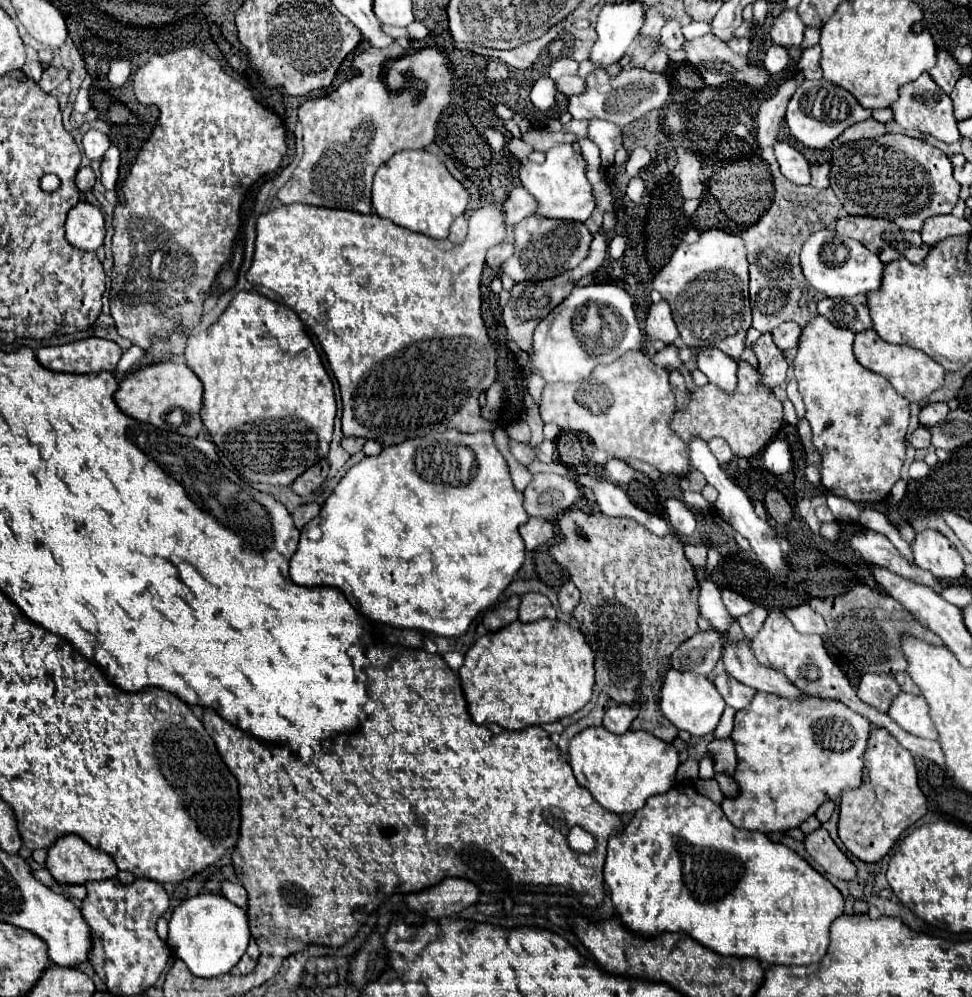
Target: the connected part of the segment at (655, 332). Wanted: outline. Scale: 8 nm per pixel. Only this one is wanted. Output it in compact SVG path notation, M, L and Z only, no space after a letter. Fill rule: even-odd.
M661 300L657 304L651 304L649 314L645 318L645 334L651 340L661 340L665 344L671 344L671 342L677 340L679 332L675 328L669 304L665 300Z

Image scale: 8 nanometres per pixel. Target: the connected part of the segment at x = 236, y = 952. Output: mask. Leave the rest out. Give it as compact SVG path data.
M197 894L183 900L169 920L167 944L177 958L181 958L191 974L201 978L213 978L211 974L229 972L245 954L249 944L247 914L221 894Z

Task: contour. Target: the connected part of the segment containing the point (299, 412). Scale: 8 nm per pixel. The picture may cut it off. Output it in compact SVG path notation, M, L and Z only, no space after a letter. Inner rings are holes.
M239 292L239 294L235 294L231 304L227 306L227 310L207 330L203 330L203 332L189 338L187 348L185 348L185 364L203 382L203 412L201 412L201 418L203 418L205 428L211 432L213 442L217 444L217 448L251 482L267 482L267 484L273 484L273 486L289 486L299 474L303 474L305 470L309 470L313 464L317 464L319 460L323 460L327 456L329 442L331 442L331 436L333 436L333 420L335 420L333 382L331 382L327 370L323 368L323 362L321 362L321 356L319 356L317 348L313 346L311 338L307 336L305 324L287 306L283 306L279 302L271 302L271 300L263 298L257 292Z

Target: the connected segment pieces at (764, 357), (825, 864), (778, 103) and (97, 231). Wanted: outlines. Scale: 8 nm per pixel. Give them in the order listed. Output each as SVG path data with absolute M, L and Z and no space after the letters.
M761 334L761 338L753 344L755 354L755 368L761 376L761 386L769 388L773 392L775 386L783 384L787 380L787 360L783 350L777 350L771 334Z
M819 828L805 838L805 850L831 876L841 878L845 882L851 882L857 878L855 864L837 848L837 844L831 840L825 828Z
M795 76L795 78L787 80L785 84L779 86L779 90L773 96L765 98L760 103L755 117L757 123L755 139L760 149L766 147L767 144L776 143L789 98L795 92L795 88L801 84L801 80L803 80L803 76Z
M77 202L77 206L73 206L67 214L65 232L71 246L81 250L97 250L105 238L101 210L89 202Z

